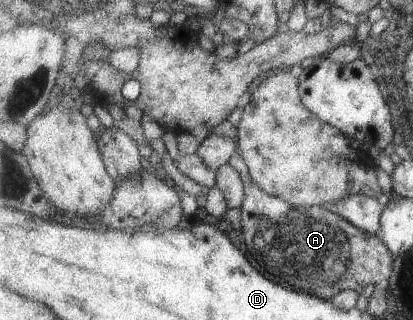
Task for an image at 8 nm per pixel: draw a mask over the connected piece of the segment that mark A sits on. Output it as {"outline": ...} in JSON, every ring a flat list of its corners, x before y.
{"outline":[[239,150,229,164,245,183,245,200,240,209,244,242,251,262,266,277,325,300,332,300,339,292,349,289,362,294,367,284,376,285,390,278,396,257,381,236,365,232,332,209,295,206,265,192,250,178,246,160]]}

